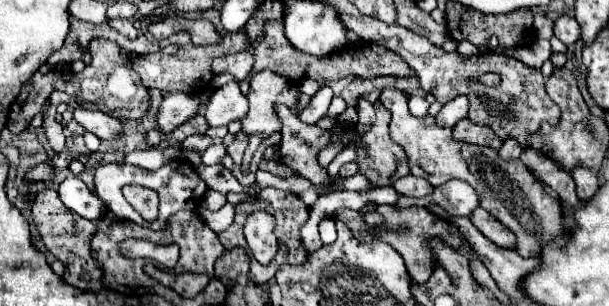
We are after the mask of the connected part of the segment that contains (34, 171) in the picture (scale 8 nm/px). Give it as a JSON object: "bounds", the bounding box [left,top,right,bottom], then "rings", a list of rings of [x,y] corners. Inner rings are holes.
{"bounds":[25,164,55,182],"rings":[[[37,164],[25,174],[25,182],[51,182],[55,178],[55,170],[49,164]]]}

